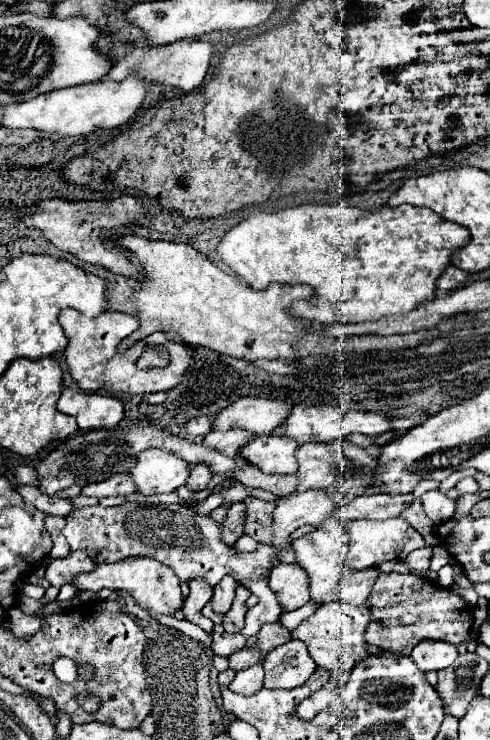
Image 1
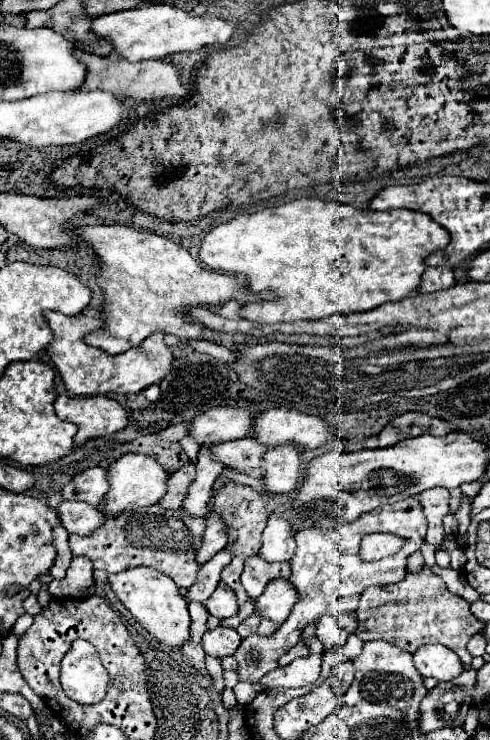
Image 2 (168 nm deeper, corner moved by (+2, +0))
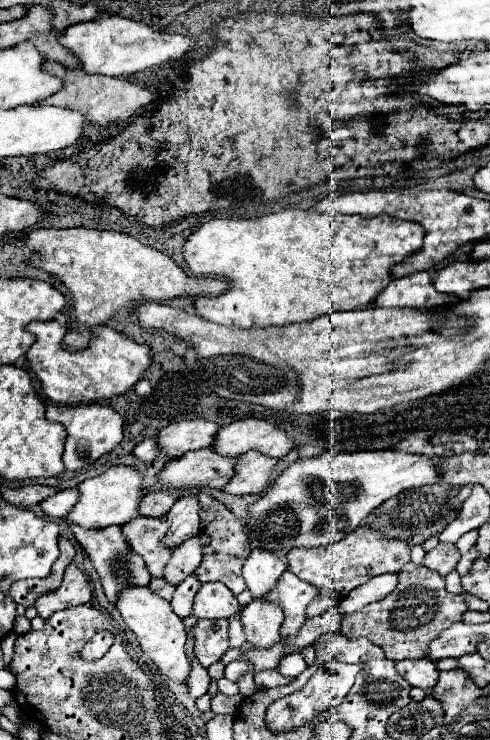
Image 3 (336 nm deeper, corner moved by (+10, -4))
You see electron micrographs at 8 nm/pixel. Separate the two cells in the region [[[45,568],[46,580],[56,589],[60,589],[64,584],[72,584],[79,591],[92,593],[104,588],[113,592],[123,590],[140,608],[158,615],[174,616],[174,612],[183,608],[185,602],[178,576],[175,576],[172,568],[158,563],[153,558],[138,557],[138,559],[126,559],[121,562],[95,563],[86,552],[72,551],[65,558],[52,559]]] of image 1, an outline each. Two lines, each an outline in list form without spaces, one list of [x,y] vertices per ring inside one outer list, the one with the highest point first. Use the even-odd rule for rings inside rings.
[[[72,551],[62,559],[52,559],[45,567],[46,580],[60,589],[64,584],[72,584],[76,576],[95,570],[95,562],[86,552]]]
[[[138,557],[138,559],[126,559],[121,562],[95,563],[95,570],[76,576],[73,585],[79,591],[92,593],[104,588],[113,592],[123,590],[140,608],[158,615],[174,616],[174,612],[183,608],[185,602],[180,583],[178,576],[175,576],[172,568],[166,567],[166,564],[158,563],[153,558]]]

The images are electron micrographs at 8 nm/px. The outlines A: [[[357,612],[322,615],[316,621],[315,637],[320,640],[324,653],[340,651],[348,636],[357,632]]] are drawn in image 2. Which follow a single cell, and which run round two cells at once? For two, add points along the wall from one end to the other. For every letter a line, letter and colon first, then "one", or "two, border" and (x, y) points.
A: one

